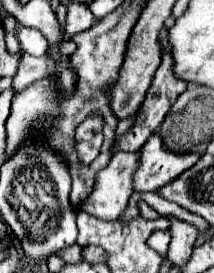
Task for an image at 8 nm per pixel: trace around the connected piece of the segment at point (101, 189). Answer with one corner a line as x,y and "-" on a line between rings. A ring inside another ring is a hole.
138,153
130,155
114,155
108,167
104,167
96,175
94,191
80,203
80,211
94,215
104,221
118,219
132,195
130,191
130,175
138,165

